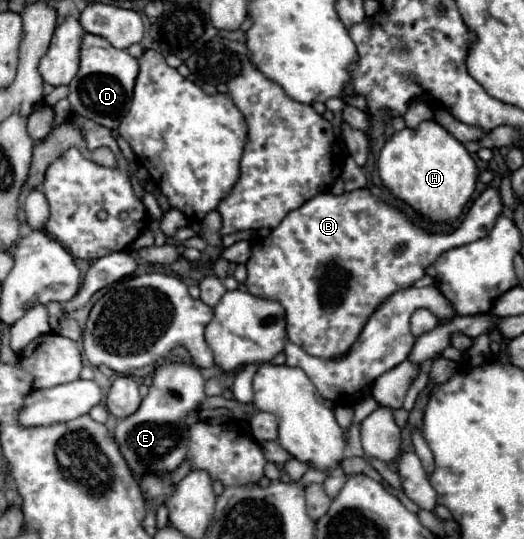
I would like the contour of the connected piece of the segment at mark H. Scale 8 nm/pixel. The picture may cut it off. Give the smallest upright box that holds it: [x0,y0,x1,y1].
[378,119,478,221]

